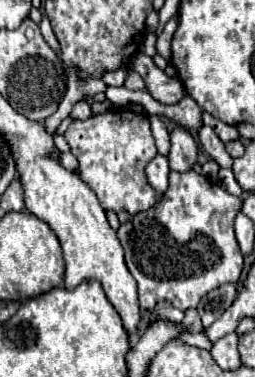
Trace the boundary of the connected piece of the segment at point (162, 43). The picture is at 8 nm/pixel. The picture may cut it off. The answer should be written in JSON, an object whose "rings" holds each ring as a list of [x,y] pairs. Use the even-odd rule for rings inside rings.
{"rings":[[[172,16],[172,18],[166,22],[166,26],[164,26],[164,30],[160,32],[160,36],[158,36],[156,48],[158,48],[158,54],[160,54],[162,58],[166,58],[166,60],[170,60],[171,58],[171,42],[176,26],[178,26],[178,16]]]}

